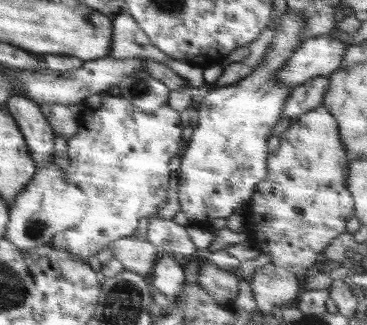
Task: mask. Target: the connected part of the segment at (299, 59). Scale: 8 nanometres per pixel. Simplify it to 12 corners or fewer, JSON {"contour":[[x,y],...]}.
{"contour":[[330,33],[309,38],[278,70],[295,88],[340,67],[349,44]]}

